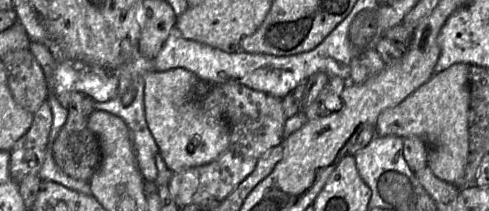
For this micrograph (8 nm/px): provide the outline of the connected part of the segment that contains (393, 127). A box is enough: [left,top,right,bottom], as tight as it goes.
[375,63,470,187]

